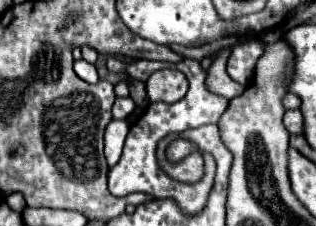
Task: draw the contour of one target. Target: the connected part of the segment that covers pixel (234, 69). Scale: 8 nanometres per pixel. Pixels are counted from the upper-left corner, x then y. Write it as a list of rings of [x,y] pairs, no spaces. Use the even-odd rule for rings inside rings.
[[[250,39],[236,45],[228,59],[228,75],[240,85],[250,85],[256,61],[264,55],[264,49],[266,43],[262,39]]]

